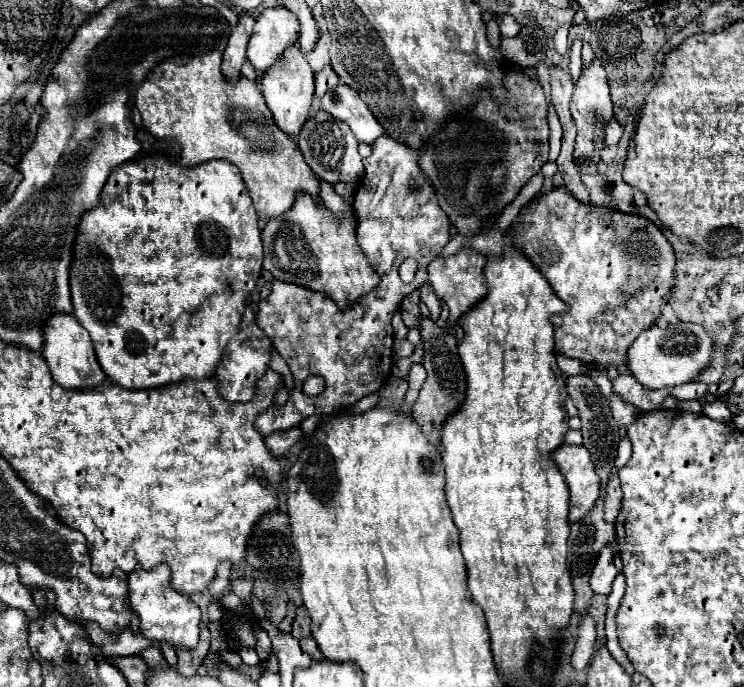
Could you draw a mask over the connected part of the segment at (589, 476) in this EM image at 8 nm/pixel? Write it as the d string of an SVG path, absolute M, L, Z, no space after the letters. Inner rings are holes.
M560 445L550 453L570 491L570 515L568 521L580 521L588 509L594 507L600 491L600 477L594 471L590 453L582 445Z

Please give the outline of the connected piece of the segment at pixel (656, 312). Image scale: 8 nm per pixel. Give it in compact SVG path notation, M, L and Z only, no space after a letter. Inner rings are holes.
M558 187L526 203L510 225L508 235L516 249L532 261L548 279L554 293L570 307L566 315L552 317L556 351L588 365L614 363L622 367L628 345L632 345L640 331L654 325L654 319L660 317L660 309L666 305L666 295L670 295L676 255L660 229L640 215L582 205L576 197Z

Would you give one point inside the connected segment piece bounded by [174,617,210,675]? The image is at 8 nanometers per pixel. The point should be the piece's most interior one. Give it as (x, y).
(189, 660)

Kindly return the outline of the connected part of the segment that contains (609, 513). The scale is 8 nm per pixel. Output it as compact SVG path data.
M616 475L610 477L610 483L606 487L604 507L606 507L606 521L614 523L620 513L620 507L622 507L622 487L620 487L620 479Z

